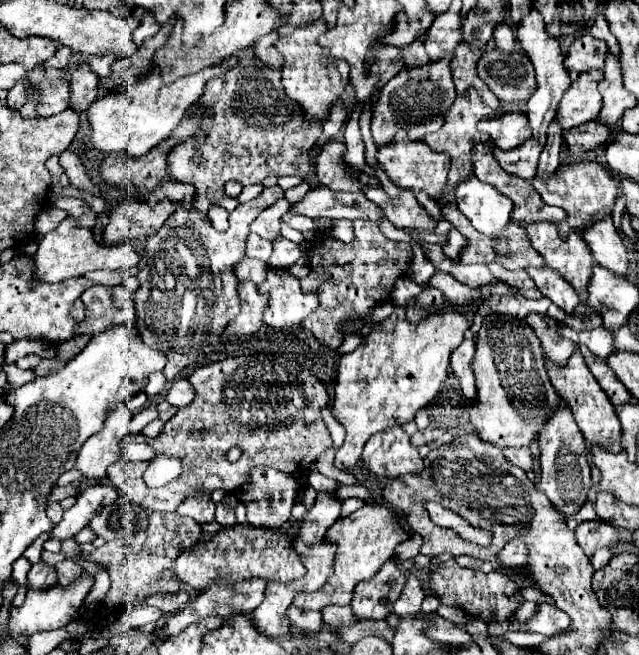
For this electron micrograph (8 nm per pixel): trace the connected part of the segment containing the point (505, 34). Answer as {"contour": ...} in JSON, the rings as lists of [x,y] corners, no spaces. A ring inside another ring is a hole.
{"contour":[[[499,22],[495,32],[493,32],[493,44],[503,50],[505,54],[513,54],[515,48],[517,48],[517,38],[515,38],[515,32],[513,28],[507,24],[507,22]]]}

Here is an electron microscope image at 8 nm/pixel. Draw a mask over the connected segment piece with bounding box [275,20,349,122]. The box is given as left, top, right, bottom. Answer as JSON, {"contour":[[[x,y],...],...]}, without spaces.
{"contour":[[[315,20],[313,24],[303,24],[301,28],[295,28],[291,36],[279,38],[275,42],[275,48],[285,60],[283,86],[287,96],[301,106],[305,118],[317,118],[319,122],[329,118],[335,102],[341,100],[349,82],[349,64],[343,60],[331,60],[327,48],[321,48],[317,44],[317,38],[325,32],[325,20]]]}

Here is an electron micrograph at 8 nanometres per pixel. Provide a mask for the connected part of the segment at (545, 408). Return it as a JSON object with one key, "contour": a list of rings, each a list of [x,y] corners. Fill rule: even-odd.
{"contour":[[[513,316],[485,318],[477,334],[473,368],[477,398],[471,404],[469,422],[483,442],[499,448],[531,446],[545,428],[545,422],[563,406],[563,400],[557,396],[547,376],[541,344],[525,320]]]}

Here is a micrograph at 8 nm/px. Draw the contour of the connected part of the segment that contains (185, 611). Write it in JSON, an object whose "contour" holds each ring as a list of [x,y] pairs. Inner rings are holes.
{"contour":[[[251,578],[251,580],[245,580],[237,586],[213,586],[209,590],[205,590],[203,594],[199,594],[197,598],[193,598],[185,608],[181,608],[179,612],[175,614],[169,614],[167,616],[167,624],[161,628],[159,632],[159,638],[171,638],[171,636],[177,636],[181,630],[185,630],[191,622],[197,622],[201,618],[207,618],[207,616],[219,616],[223,620],[231,618],[231,616],[237,616],[237,614],[249,614],[253,612],[253,608],[257,608],[257,604],[261,604],[263,600],[263,592],[265,592],[265,580],[261,578]]]}

